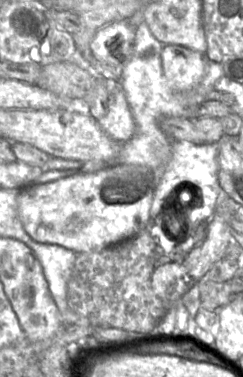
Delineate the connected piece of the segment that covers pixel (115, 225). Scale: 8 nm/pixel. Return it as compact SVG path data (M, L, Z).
M115 162L96 172L80 172L49 183L32 184L19 192L19 219L27 234L39 243L59 245L76 254L100 250L135 236L150 223L150 209L159 180L159 170Z

